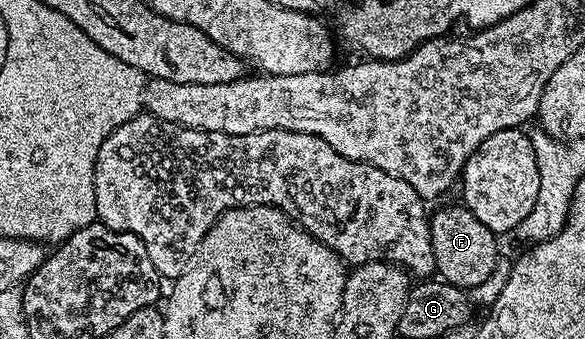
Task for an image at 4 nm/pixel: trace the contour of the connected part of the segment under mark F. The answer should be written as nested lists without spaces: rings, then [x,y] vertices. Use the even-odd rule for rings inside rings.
[[[462,204],[447,206],[444,210],[439,210],[430,215],[431,224],[431,247],[433,248],[433,260],[438,277],[447,282],[450,286],[457,286],[464,291],[471,292],[474,286],[483,286],[491,278],[491,273],[495,270],[495,265],[499,262],[499,242],[500,239],[473,212],[469,212]]]

